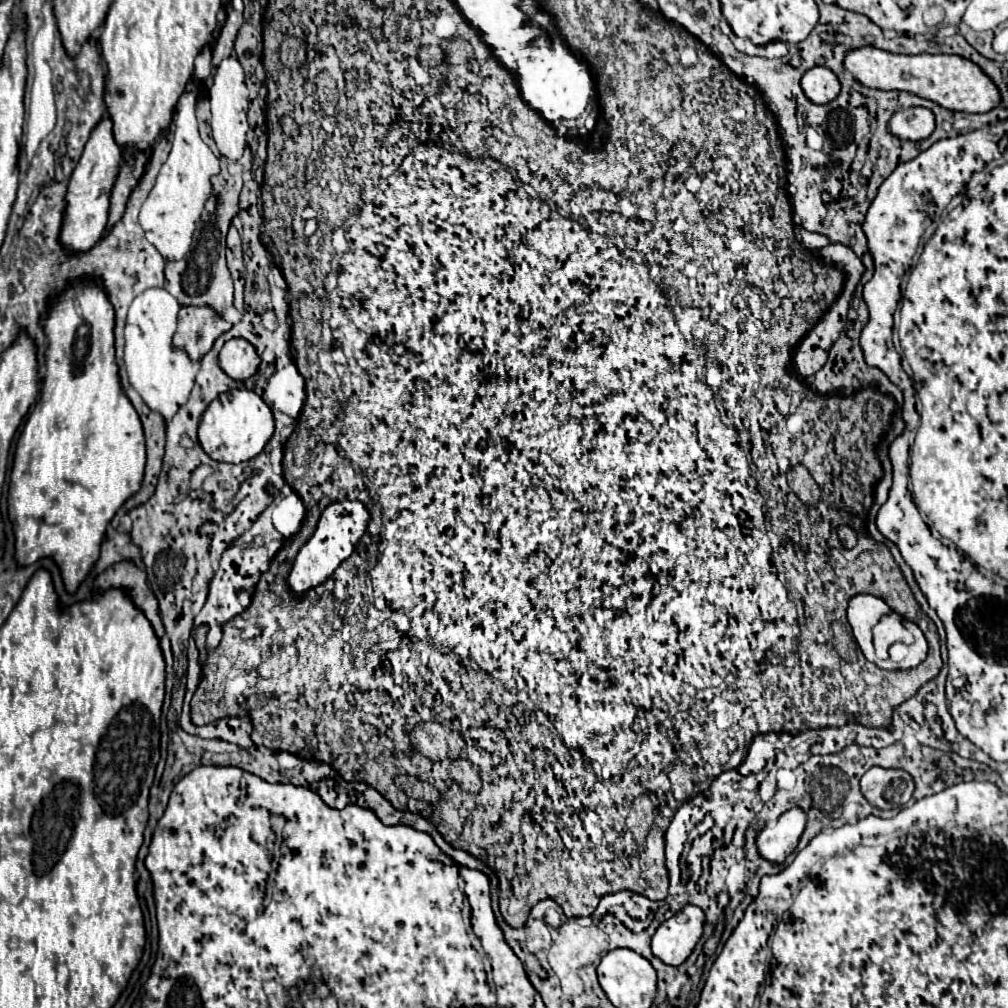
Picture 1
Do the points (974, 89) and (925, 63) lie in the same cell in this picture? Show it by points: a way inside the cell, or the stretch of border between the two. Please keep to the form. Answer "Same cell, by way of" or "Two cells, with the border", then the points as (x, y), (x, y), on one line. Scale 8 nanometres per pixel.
Same cell, by way of (946, 87)

